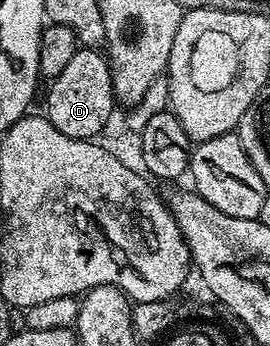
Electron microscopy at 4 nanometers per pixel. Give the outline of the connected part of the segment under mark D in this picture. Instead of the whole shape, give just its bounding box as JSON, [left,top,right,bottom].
[44,48,116,139]

